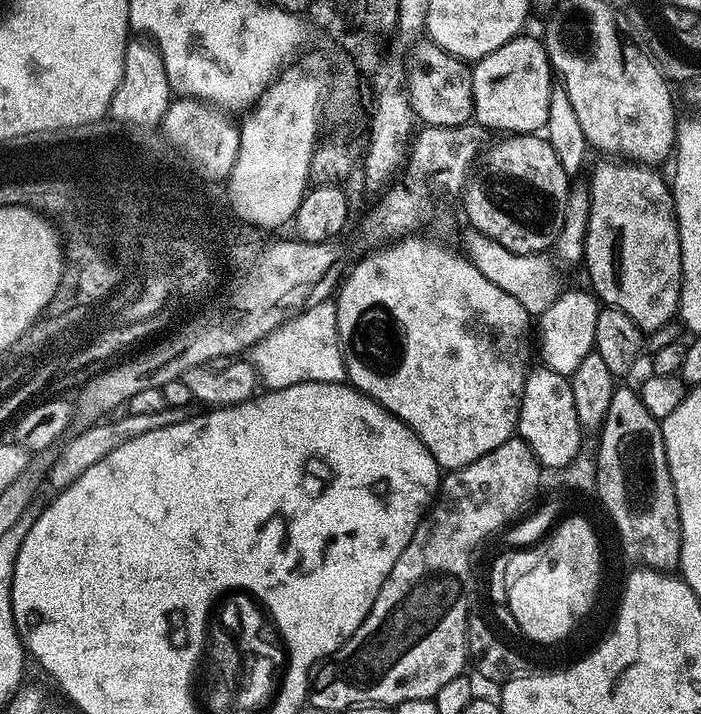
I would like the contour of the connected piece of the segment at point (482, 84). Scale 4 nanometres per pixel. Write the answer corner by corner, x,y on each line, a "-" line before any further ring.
521,34
510,42
506,42
498,50
494,50
490,54
486,54
482,59
475,61
474,67
472,68
472,97
475,102
474,109
474,120
475,123
479,124
481,129
488,130
493,128
494,131
500,132
496,134
536,134
541,131
548,123
548,115
550,114
550,94
554,87
554,69
552,61
548,58
548,49
544,47
543,43
539,39
536,40
532,36
527,34

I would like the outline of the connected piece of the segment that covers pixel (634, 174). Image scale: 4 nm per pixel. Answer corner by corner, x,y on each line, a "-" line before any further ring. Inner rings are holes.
612,158
605,160
608,161
598,165
590,175
592,202
583,258
583,263
588,264
588,276
592,279
590,288
607,307
628,315
644,334
659,333
673,323
680,306
682,258
680,227
676,224
676,201
669,181
663,180
655,167
617,162

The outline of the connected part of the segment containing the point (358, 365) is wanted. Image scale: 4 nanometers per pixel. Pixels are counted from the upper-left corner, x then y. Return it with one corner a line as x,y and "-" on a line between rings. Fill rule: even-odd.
343,284
338,288
338,295
335,297
337,308
337,328
340,335
341,349
344,352
344,362
347,368
347,379
351,387
363,392
365,396
376,400
387,412
393,412
403,424
416,431
416,437
430,450
430,454
436,459
436,463
444,470
459,470
470,462
482,458
482,454
490,454
502,442
513,439
518,428
520,419
520,399
524,393
524,378
526,367
524,359
528,356
528,334
530,324
500,324
500,322
470,322
470,306
454,306
452,312
444,314
446,320
438,324
354,324
358,312
364,308
358,298
360,290
358,284

